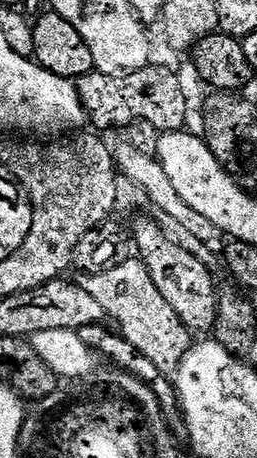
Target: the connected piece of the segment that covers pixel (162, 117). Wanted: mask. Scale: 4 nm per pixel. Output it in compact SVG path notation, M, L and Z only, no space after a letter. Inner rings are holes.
M157 63L120 75L94 71L76 78L75 84L88 120L94 121L101 129L121 129L136 121L146 121L154 125L157 131L166 133L186 128L185 116L189 113L189 105L185 102L185 89L171 70Z

